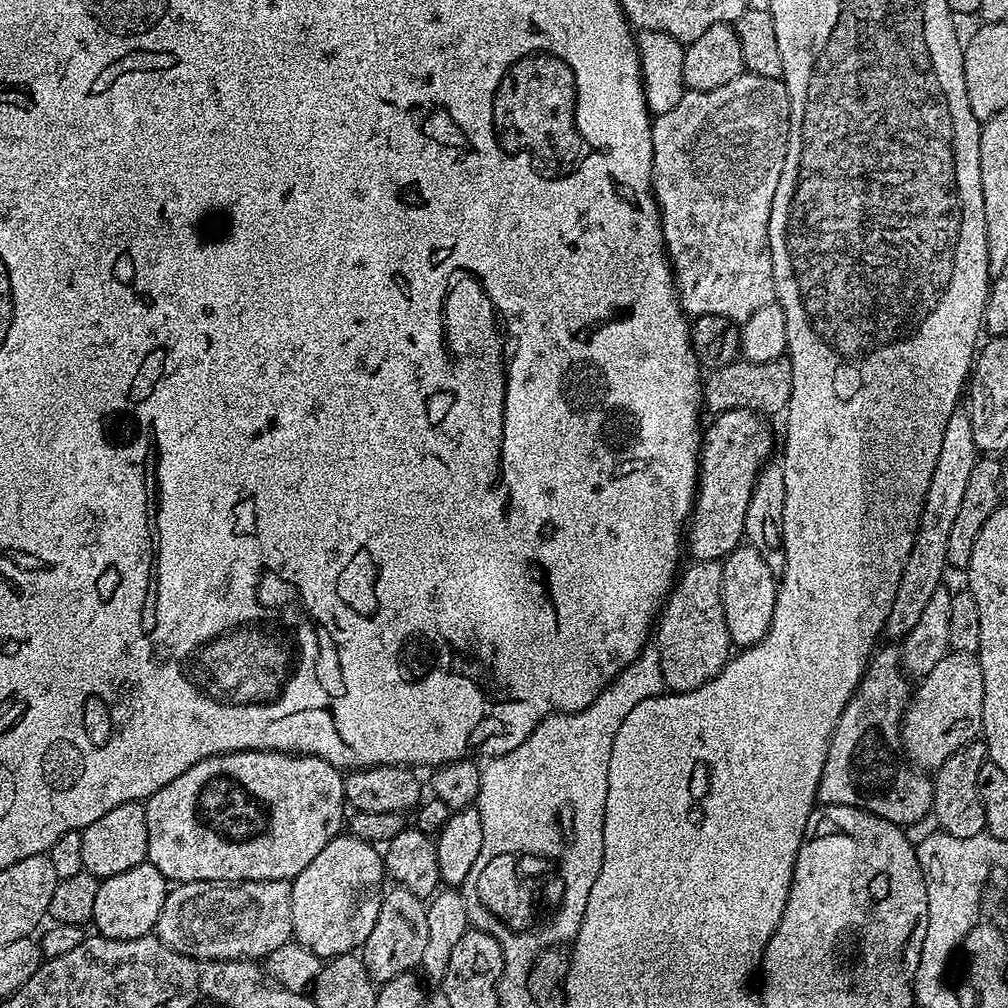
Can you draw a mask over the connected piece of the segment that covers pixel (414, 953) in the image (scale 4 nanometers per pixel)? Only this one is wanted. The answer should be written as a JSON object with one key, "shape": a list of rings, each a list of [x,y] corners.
{"shape":[[[392,886],[385,891],[378,910],[378,922],[374,922],[374,930],[370,930],[370,938],[366,938],[362,949],[364,965],[374,982],[393,980],[398,974],[419,969],[426,947],[427,913],[425,901],[410,894],[410,890]]]}

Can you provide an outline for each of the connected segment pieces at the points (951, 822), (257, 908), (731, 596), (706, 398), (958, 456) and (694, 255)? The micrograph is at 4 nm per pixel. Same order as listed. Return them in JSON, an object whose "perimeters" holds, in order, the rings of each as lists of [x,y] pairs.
{"perimeters":[[[[977,738],[962,746],[962,750],[954,750],[954,754],[950,754],[950,758],[946,758],[946,762],[942,762],[942,766],[935,769],[931,815],[936,816],[940,823],[937,825],[954,838],[974,838],[974,834],[985,831],[986,814],[982,798],[978,794],[978,770],[982,770],[987,760],[988,745],[983,739]]],[[[211,880],[177,883],[169,891],[162,914],[158,914],[154,935],[170,946],[170,950],[190,958],[263,961],[272,951],[293,939],[291,883],[286,880],[245,880],[239,884]]],[[[741,546],[725,556],[722,570],[722,606],[726,614],[726,630],[733,645],[743,650],[756,644],[768,633],[776,605],[777,573],[766,566],[766,560],[751,546]]],[[[737,358],[733,364],[713,368],[702,380],[702,404],[712,414],[726,410],[750,410],[761,414],[783,413],[790,402],[792,367],[786,358],[770,362],[750,362]]],[[[957,410],[950,414],[950,422],[946,422],[946,431],[942,434],[942,450],[938,450],[938,462],[934,465],[934,474],[930,477],[930,490],[926,490],[926,498],[922,506],[922,514],[918,518],[918,530],[914,534],[914,546],[910,546],[910,558],[906,558],[906,566],[902,566],[902,578],[898,578],[898,591],[894,593],[894,602],[890,602],[890,614],[884,623],[883,635],[889,641],[900,642],[918,626],[918,618],[924,612],[934,595],[944,583],[944,568],[949,567],[946,546],[950,542],[950,526],[954,526],[954,517],[962,507],[962,493],[966,490],[968,479],[978,459],[973,430],[967,411]]],[[[745,74],[734,78],[734,82],[726,82],[726,86],[718,86],[718,90],[706,90],[705,92],[685,91],[683,98],[674,106],[674,110],[666,110],[666,114],[656,116],[652,121],[652,190],[656,193],[656,203],[660,206],[660,221],[664,230],[664,246],[668,249],[668,259],[672,266],[674,279],[676,281],[676,294],[680,297],[680,306],[689,317],[695,318],[706,314],[718,314],[722,318],[730,318],[737,322],[743,322],[750,318],[750,314],[755,314],[757,310],[762,310],[762,306],[773,303],[776,299],[776,283],[774,282],[774,266],[770,258],[770,238],[768,237],[768,227],[770,226],[770,206],[774,206],[774,190],[778,190],[778,178],[782,175],[782,162],[786,162],[786,142],[788,141],[788,131],[790,130],[790,98],[784,85],[783,79],[762,78]]]]}

